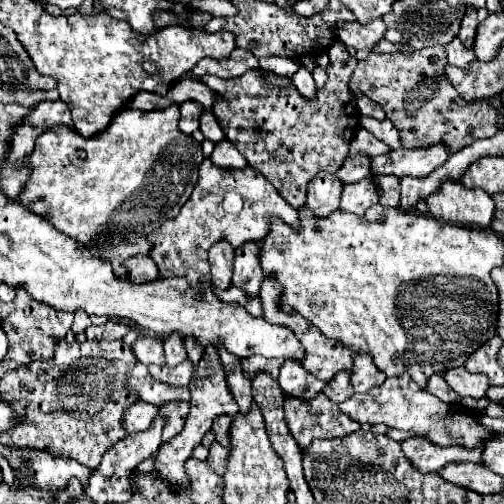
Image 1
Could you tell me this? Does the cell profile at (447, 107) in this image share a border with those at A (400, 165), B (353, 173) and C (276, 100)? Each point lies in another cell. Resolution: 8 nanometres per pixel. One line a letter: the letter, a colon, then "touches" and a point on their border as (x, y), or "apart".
A: touches (428, 146)
B: apart
C: touches (349, 79)

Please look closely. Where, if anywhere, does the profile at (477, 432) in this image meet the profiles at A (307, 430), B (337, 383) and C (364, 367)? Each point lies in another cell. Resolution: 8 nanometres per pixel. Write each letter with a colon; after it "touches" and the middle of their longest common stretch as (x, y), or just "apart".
A: touches (348, 414)
B: touches (347, 399)
C: touches (372, 388)

